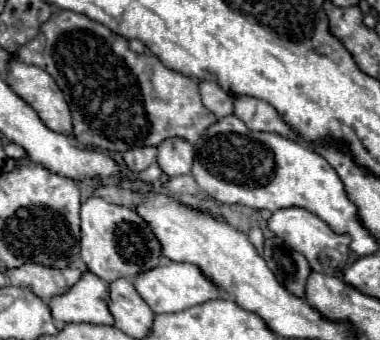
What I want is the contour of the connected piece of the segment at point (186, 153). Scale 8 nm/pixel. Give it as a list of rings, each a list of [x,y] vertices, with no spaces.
[[[166,139],[158,145],[158,167],[168,175],[188,175],[194,161],[194,147],[186,139]]]

